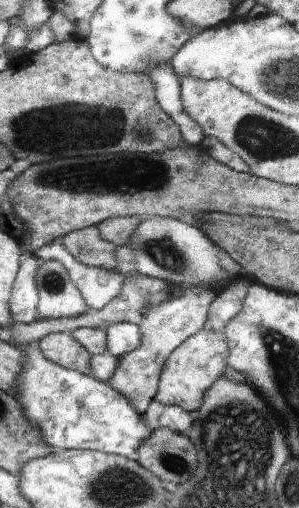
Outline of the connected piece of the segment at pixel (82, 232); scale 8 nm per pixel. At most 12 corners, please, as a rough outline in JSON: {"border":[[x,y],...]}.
{"border":[[97,226],[61,240],[84,266],[120,272],[120,246],[104,240]]}

